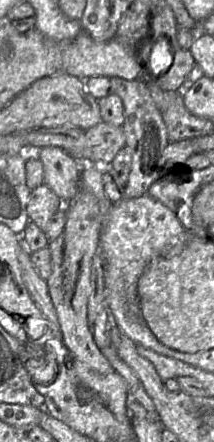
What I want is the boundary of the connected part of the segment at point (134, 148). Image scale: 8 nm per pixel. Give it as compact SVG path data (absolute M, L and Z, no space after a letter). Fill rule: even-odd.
M109 77L112 84L114 94L118 95L124 106L124 124L123 130L125 134L125 148L130 150L132 156L131 169L128 177L128 181L125 184L123 197L125 199L138 198L145 194L151 187L151 185L160 177L159 169L159 160L162 156L164 149L169 143L167 137L167 130L165 123L162 119L161 113L157 106L155 105L154 100L151 97L151 94L146 86L146 82L143 80L125 80L119 77Z

